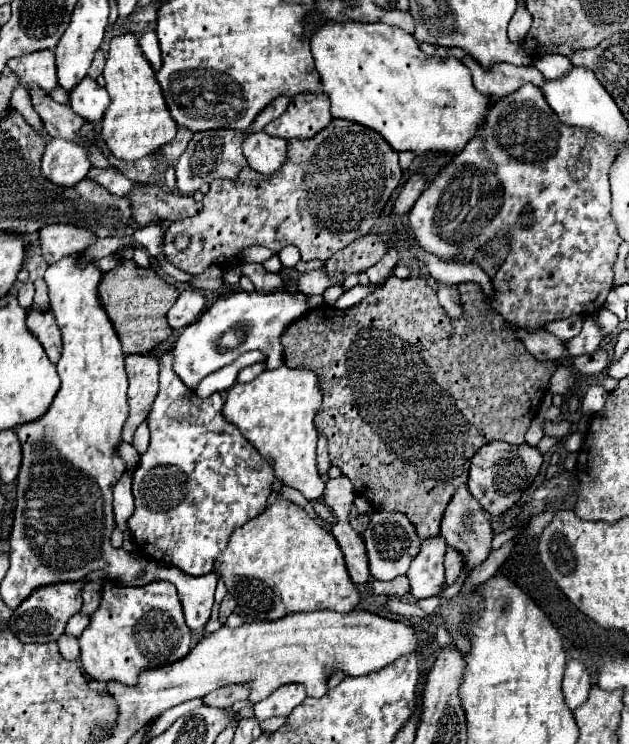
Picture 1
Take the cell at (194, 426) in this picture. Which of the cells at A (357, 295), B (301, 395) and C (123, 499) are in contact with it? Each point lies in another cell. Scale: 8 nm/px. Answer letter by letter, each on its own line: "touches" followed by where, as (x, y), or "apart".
A: apart
B: touches (247, 440)
C: touches (133, 500)

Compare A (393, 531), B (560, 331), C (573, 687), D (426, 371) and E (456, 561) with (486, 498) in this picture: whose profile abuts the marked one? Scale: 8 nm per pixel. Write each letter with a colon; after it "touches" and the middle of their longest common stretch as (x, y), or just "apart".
A: apart
B: apart
C: apart
D: touches (482, 446)
E: apart

